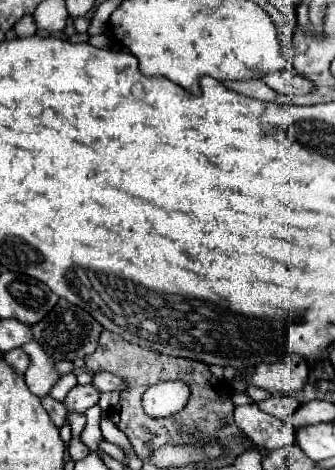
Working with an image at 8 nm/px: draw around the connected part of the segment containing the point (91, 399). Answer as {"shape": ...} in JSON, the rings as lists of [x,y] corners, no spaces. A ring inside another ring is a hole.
{"shape":[[[76,384],[68,396],[66,396],[66,410],[70,412],[86,412],[90,406],[94,406],[100,398],[100,390],[94,386],[94,384],[88,384],[88,386],[80,386]]]}

